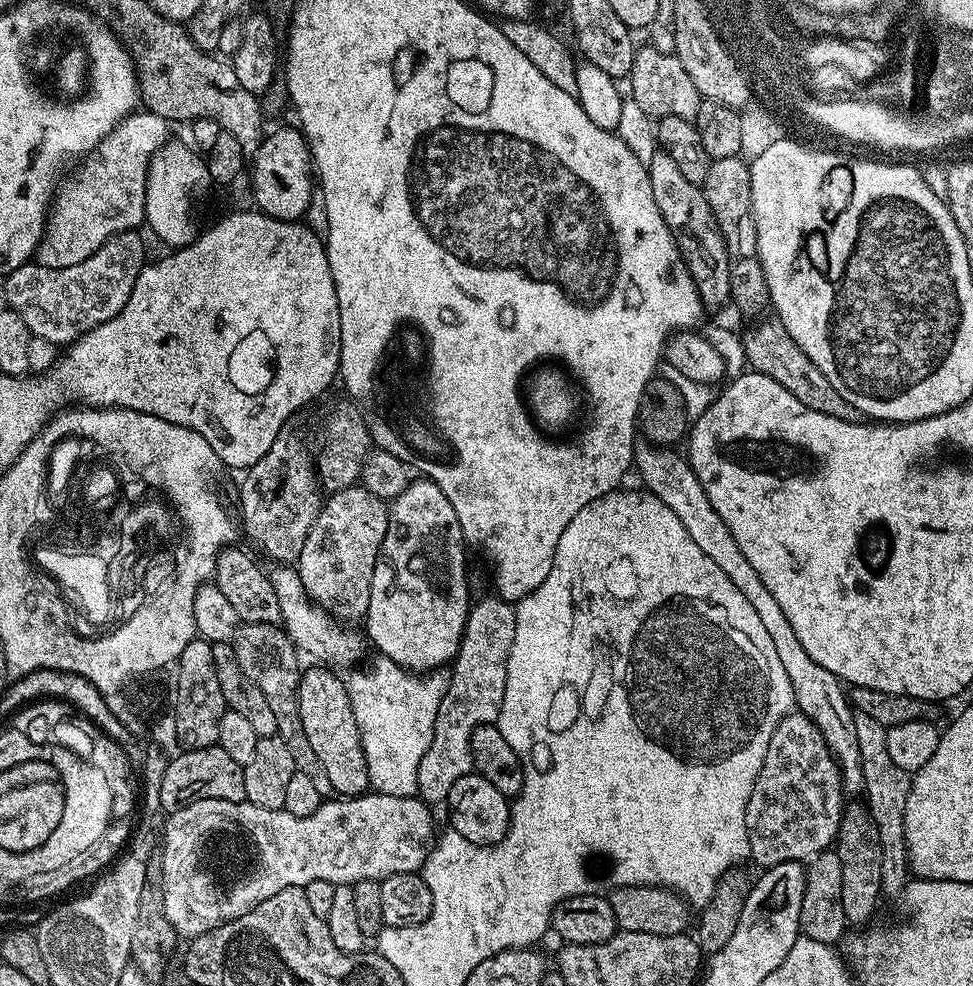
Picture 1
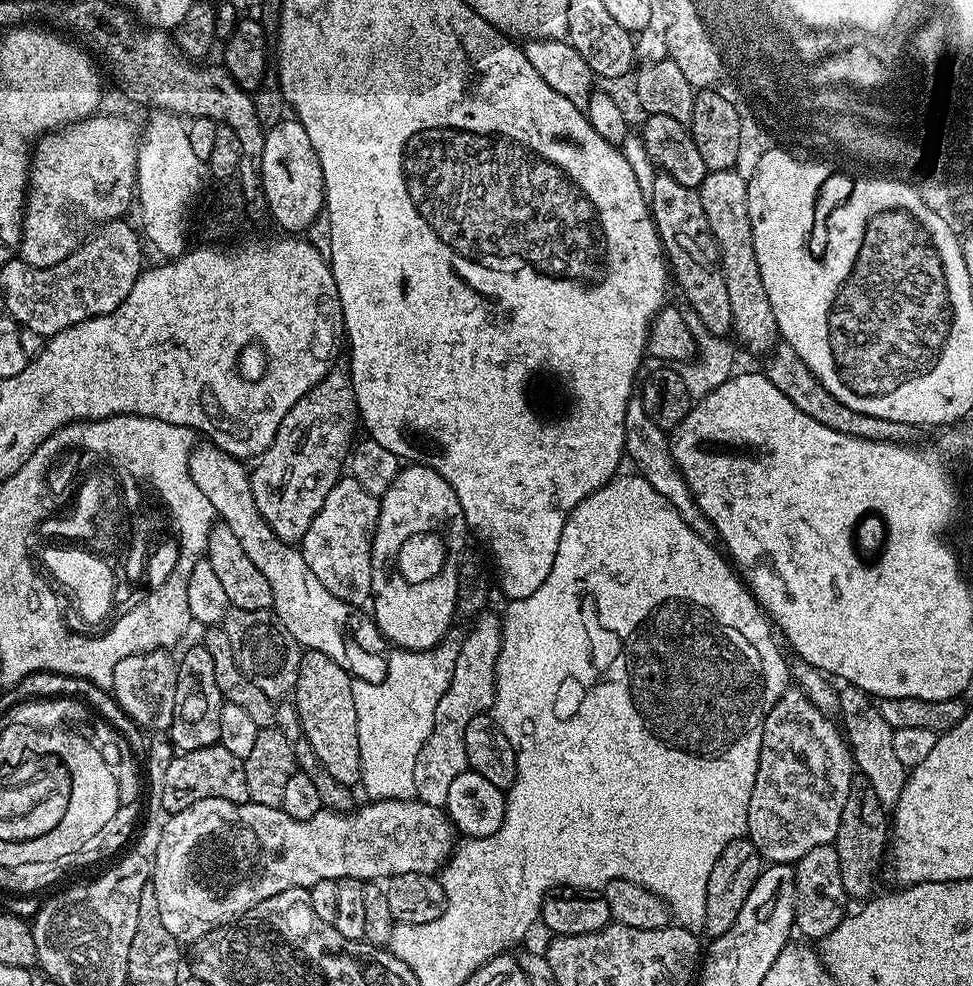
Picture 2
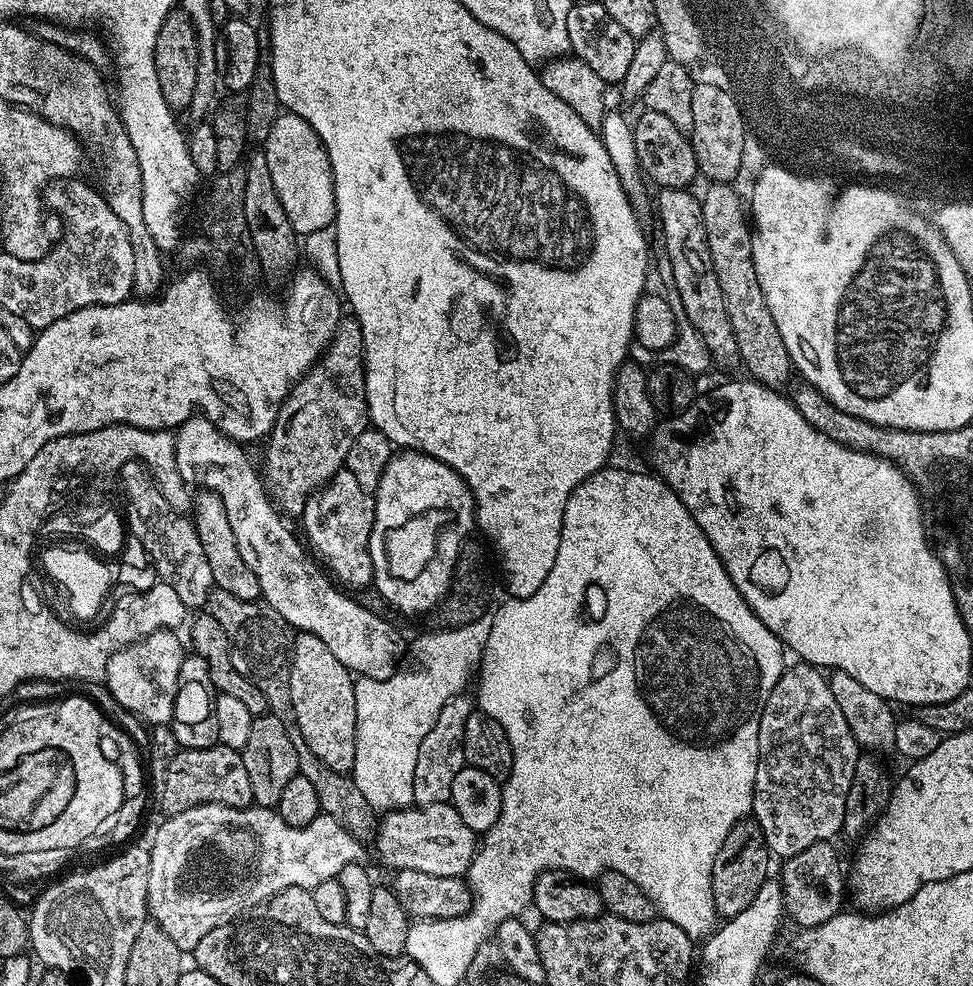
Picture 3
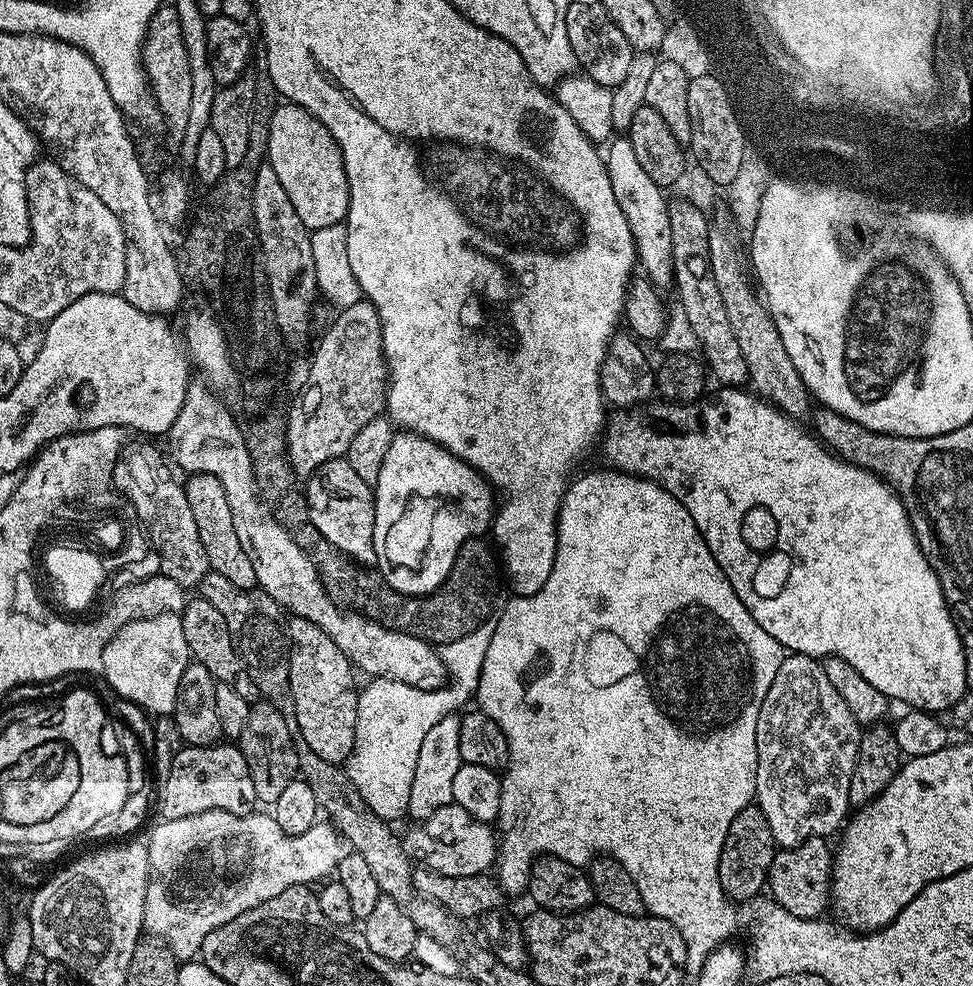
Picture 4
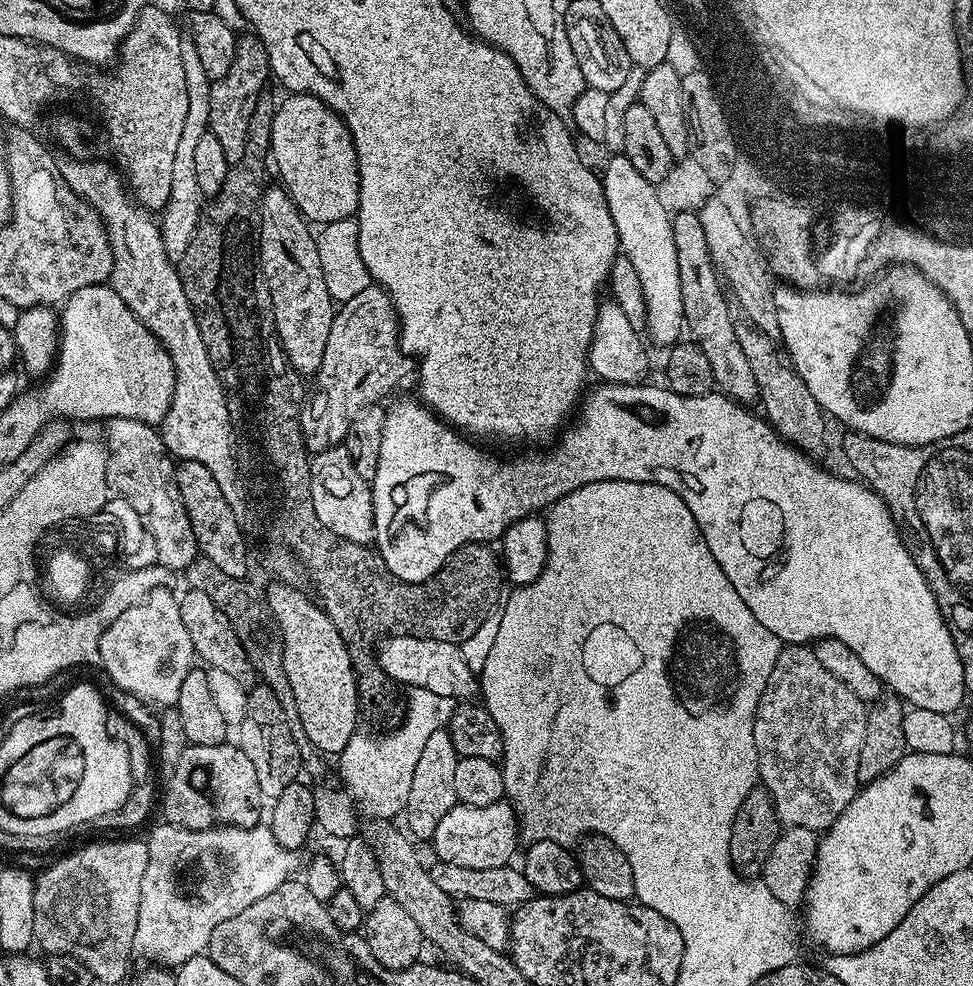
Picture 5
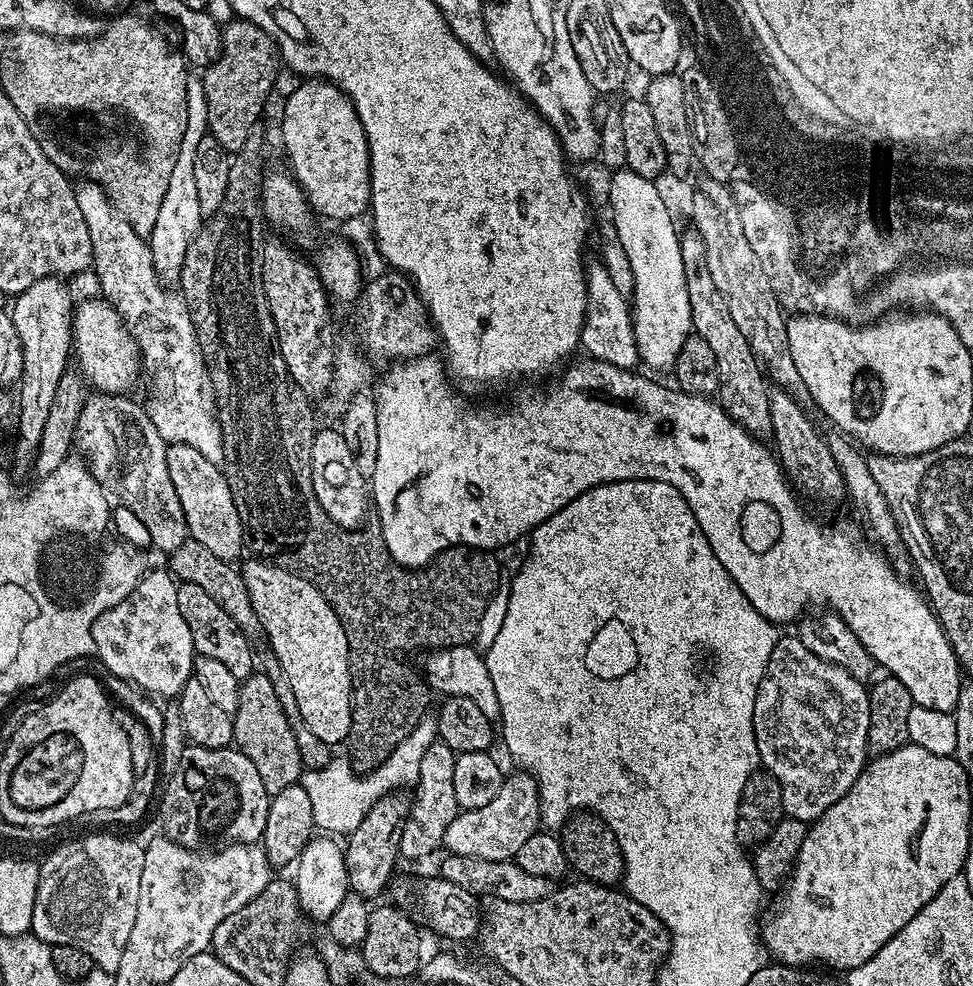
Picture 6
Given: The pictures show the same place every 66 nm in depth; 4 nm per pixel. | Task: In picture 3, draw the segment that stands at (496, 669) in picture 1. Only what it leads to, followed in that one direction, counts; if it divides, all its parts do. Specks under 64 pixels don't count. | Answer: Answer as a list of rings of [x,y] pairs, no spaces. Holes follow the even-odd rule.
[[[468,694],[456,696],[442,708],[426,738],[422,738],[422,746],[418,748],[418,758],[414,766],[414,794],[417,805],[446,804],[451,801],[454,778],[465,767],[464,731],[466,718],[470,718],[473,710],[473,697],[471,700]]]

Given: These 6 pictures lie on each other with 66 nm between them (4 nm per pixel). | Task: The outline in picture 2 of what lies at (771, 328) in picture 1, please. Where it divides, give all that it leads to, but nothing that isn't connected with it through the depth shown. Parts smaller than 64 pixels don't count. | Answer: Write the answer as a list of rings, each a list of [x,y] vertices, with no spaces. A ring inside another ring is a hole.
[[[777,343],[767,360],[766,375],[770,382],[774,382],[774,386],[778,386],[778,390],[782,390],[782,394],[786,394],[786,398],[790,398],[790,402],[794,402],[798,410],[802,410],[802,414],[810,414],[814,422],[822,422],[822,426],[830,426],[830,430],[838,430],[840,434],[850,434],[863,440],[889,440],[895,444],[911,441],[913,439],[911,436],[918,432],[915,424],[890,422],[886,418],[858,414],[858,410],[850,410],[850,406],[839,404],[834,394],[830,394],[830,390],[826,390],[822,382],[818,382],[818,378],[809,370],[806,362],[802,362],[802,358],[798,358],[798,354],[794,354],[792,347],[786,343]]]

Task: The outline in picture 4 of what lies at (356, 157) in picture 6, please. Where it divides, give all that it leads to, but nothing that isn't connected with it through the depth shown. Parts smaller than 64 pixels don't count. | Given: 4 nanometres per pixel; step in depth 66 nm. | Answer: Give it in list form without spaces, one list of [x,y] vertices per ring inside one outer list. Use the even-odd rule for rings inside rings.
[[[281,103],[274,110],[274,118],[268,123],[270,138],[268,139],[268,155],[266,163],[274,168],[282,186],[288,188],[287,197],[294,203],[295,213],[306,225],[313,223],[318,228],[343,225],[348,215],[348,179],[346,178],[346,166],[342,162],[342,150],[336,139],[302,106],[297,104]]]

